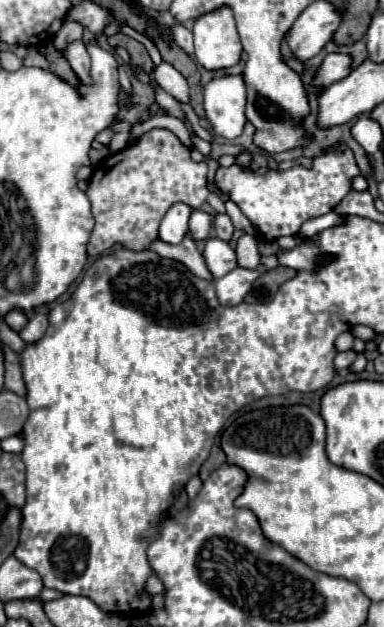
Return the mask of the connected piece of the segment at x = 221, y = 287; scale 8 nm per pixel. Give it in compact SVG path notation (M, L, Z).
M233 269L225 277L215 281L215 291L217 299L221 305L239 305L243 303L245 295L249 293L253 281L259 277L259 271L249 271L249 269Z

